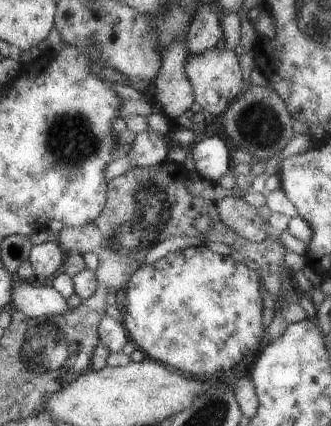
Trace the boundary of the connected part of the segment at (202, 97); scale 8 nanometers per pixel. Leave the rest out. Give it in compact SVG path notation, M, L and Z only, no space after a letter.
M212 48L202 55L189 56L185 65L185 74L192 84L196 103L203 108L206 115L216 116L224 113L237 95L247 87L243 75L241 75L241 66L239 66L237 55L231 49Z

